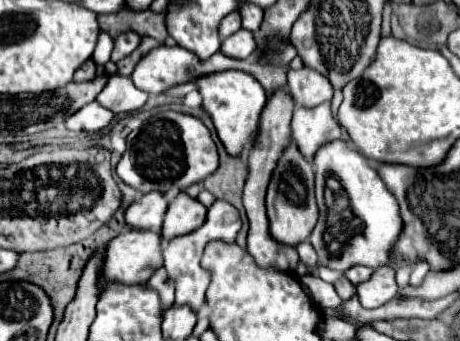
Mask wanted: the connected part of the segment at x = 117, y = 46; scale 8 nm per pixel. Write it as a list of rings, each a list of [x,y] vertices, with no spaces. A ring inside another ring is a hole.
[[[124,32],[124,34],[120,34],[120,36],[114,40],[114,50],[112,50],[110,62],[118,62],[118,60],[122,60],[124,56],[128,56],[132,50],[138,48],[140,40],[142,40],[142,36],[136,34],[136,32]]]

